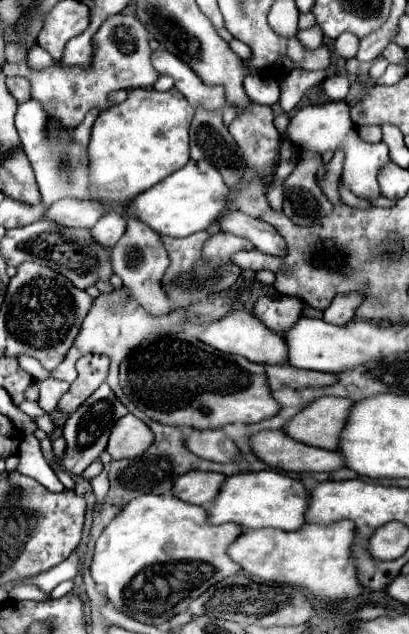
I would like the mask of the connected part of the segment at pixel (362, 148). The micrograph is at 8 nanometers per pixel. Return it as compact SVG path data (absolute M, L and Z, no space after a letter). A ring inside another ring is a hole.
M317 102L317 104L301 106L289 122L286 138L293 146L297 146L301 150L311 150L319 156L323 156L325 152L343 150L345 166L343 166L341 184L363 200L375 200L381 196L381 190L377 184L377 174L385 164L391 162L389 146L385 142L369 144L359 138L357 126L349 118L347 102Z

